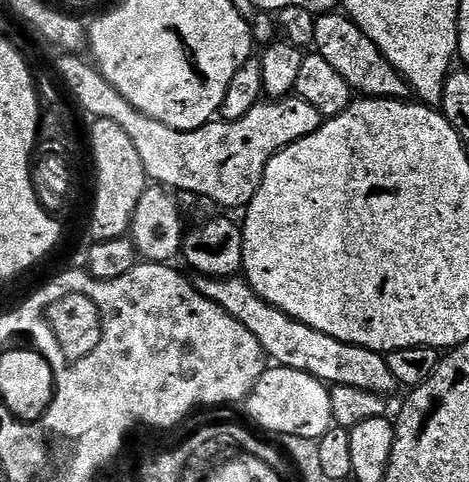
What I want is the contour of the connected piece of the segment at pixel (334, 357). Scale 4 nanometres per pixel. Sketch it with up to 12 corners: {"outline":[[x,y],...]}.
{"outline":[[240,275],[199,294],[243,322],[266,357],[324,384],[388,397],[375,350],[339,342],[271,306]]}

